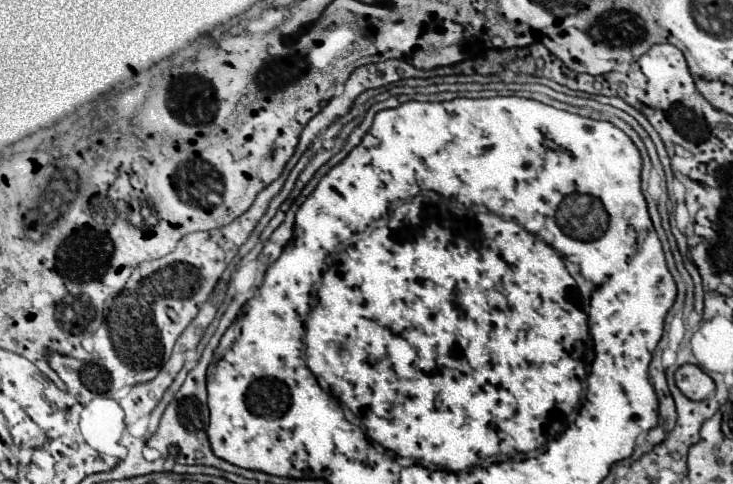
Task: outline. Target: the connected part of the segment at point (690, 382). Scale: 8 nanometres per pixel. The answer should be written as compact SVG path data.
M693 364L681 366L675 374L675 382L689 400L703 400L709 392L715 390L715 382L709 378L709 374Z

